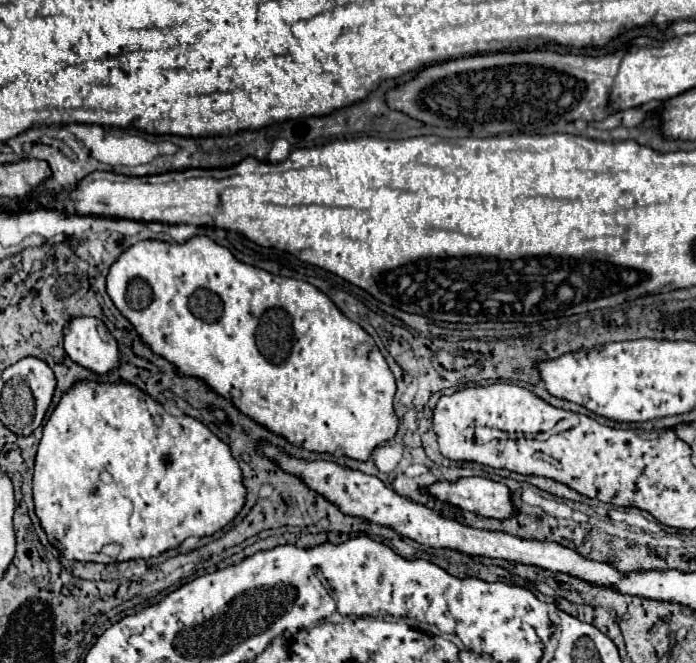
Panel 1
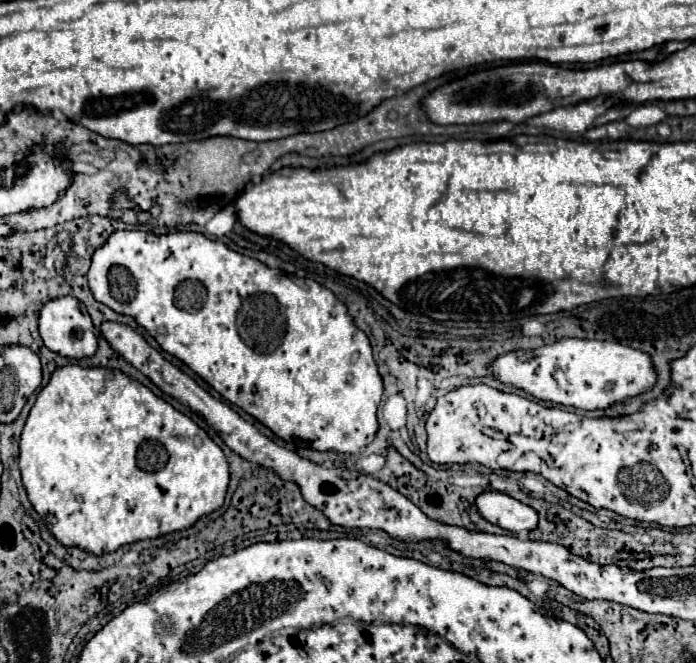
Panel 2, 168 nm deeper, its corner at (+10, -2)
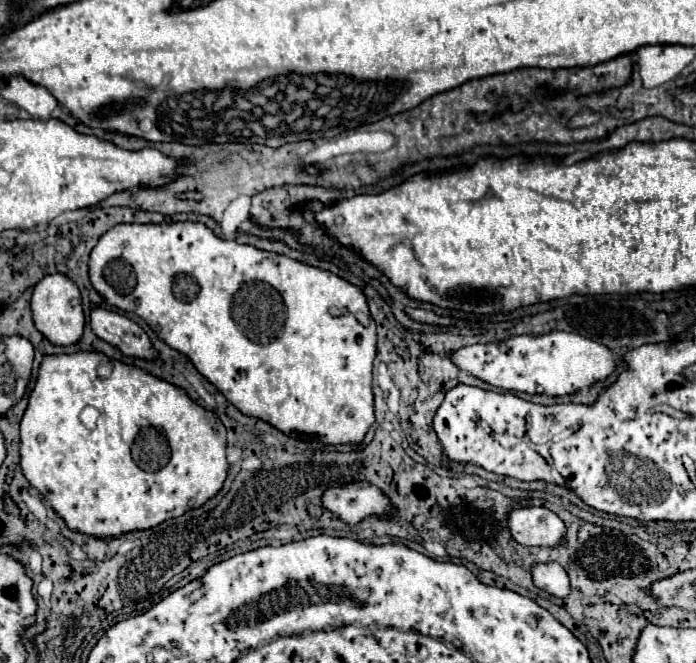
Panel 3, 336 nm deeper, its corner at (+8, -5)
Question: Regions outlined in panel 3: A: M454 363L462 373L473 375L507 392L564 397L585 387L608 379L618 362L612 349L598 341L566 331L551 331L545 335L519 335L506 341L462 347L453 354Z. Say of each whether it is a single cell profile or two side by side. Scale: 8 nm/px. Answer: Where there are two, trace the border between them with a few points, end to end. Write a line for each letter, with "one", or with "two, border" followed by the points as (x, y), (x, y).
A: one

